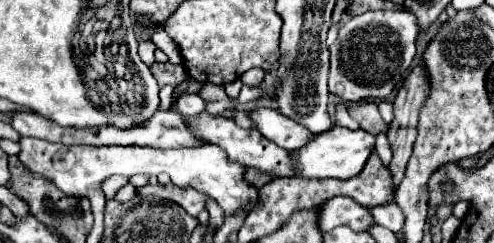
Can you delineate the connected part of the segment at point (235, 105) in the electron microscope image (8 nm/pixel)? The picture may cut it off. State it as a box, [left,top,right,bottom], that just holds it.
[199,84,276,116]

